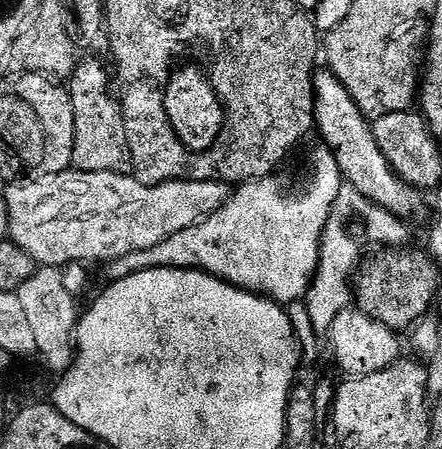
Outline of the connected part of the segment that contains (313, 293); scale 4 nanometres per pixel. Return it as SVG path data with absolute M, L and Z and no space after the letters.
M344 186L340 194L336 194L336 204L332 206L332 214L328 214L328 222L324 226L318 269L304 297L306 316L316 331L329 333L336 314L351 307L352 277L367 253L379 246L405 245L410 236L406 228L409 228L407 221L369 200L360 194L360 190Z

